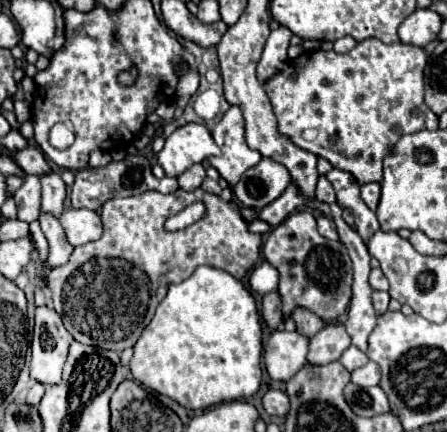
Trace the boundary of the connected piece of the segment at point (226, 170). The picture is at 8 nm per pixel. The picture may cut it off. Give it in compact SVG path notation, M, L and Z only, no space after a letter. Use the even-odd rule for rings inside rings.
M231 106L211 134L223 156L209 158L209 162L229 182L229 186L235 186L241 174L261 160L261 154L253 152L245 142L245 122L239 106Z

